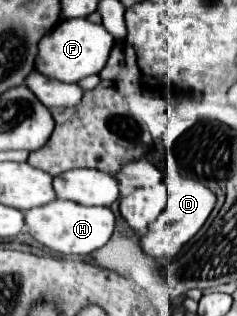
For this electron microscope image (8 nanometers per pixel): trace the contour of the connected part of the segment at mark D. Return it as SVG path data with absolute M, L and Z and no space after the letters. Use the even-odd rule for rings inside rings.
M178 178L168 182L168 206L166 210L148 226L148 232L140 238L142 250L152 258L172 258L178 250L202 228L210 212L214 210L216 196L200 182L190 178Z

